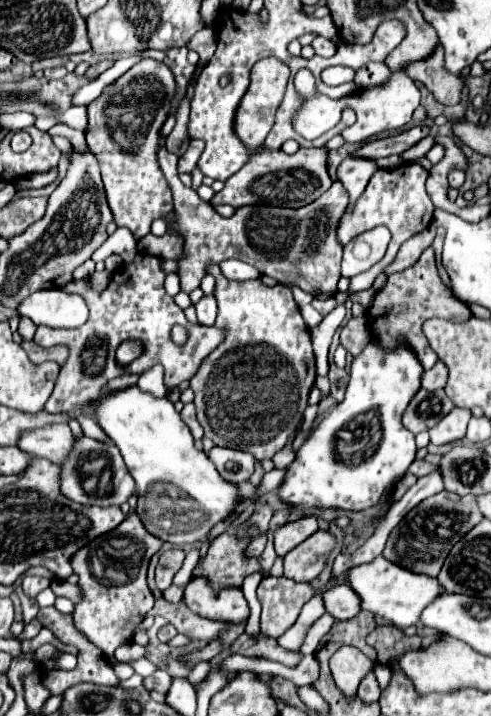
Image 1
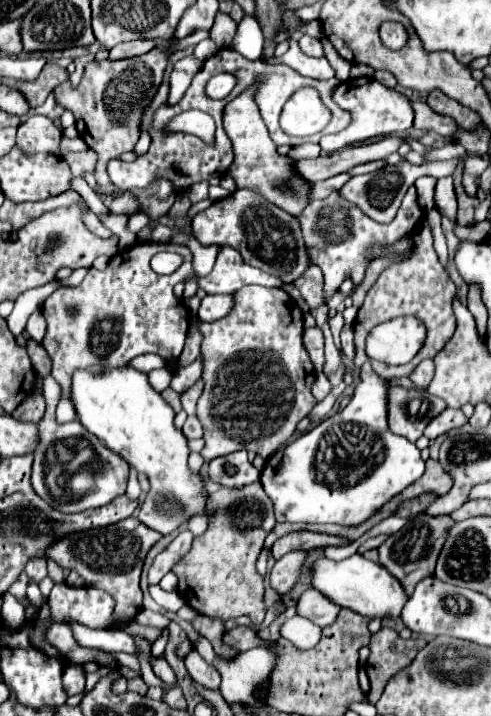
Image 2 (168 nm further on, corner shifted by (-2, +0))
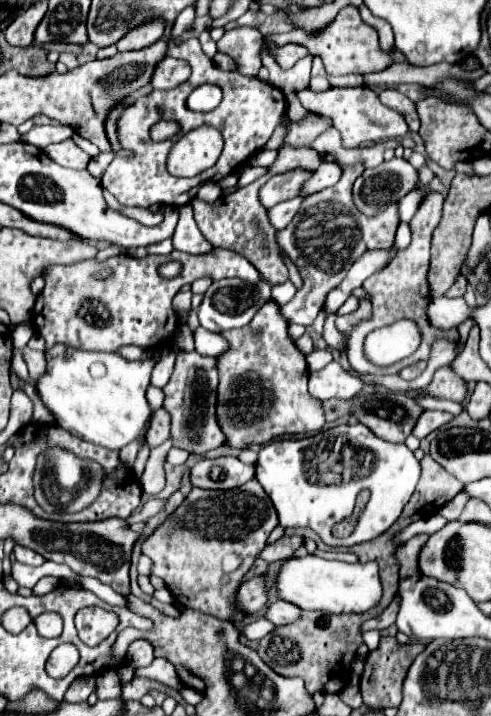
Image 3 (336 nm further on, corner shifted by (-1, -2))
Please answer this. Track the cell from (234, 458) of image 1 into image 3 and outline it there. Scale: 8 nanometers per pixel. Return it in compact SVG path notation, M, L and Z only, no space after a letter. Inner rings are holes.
M235 455L207 457L189 469L191 483L201 489L235 489L255 475L253 465L245 465Z

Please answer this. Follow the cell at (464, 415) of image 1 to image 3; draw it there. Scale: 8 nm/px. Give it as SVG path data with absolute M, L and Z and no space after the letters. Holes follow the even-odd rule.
M425 411L419 417L419 421L417 421L415 429L413 429L413 435L417 439L425 439L429 433L433 433L435 429L439 429L441 425L451 423L451 421L453 421L453 415L447 413L447 411Z

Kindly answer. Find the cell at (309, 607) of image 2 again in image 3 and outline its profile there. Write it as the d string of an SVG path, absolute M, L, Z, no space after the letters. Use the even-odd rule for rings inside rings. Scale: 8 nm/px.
M279 599L269 605L265 617L275 625L289 625L301 617L301 611L299 607L295 607L295 603L283 603L283 599Z

